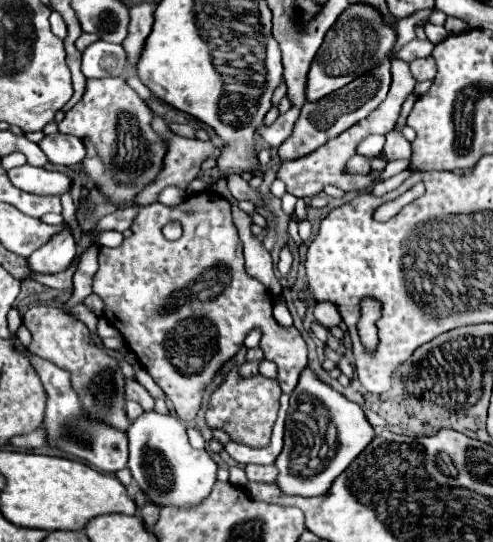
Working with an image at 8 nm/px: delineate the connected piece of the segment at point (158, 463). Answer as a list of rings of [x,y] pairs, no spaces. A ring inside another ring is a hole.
[[[156,411],[142,413],[136,421],[132,421],[126,435],[130,441],[128,469],[150,503],[186,509],[196,507],[196,503],[202,503],[202,499],[210,495],[212,485],[216,483],[218,465],[206,449],[198,451],[188,443],[186,427],[178,417],[160,415]]]

